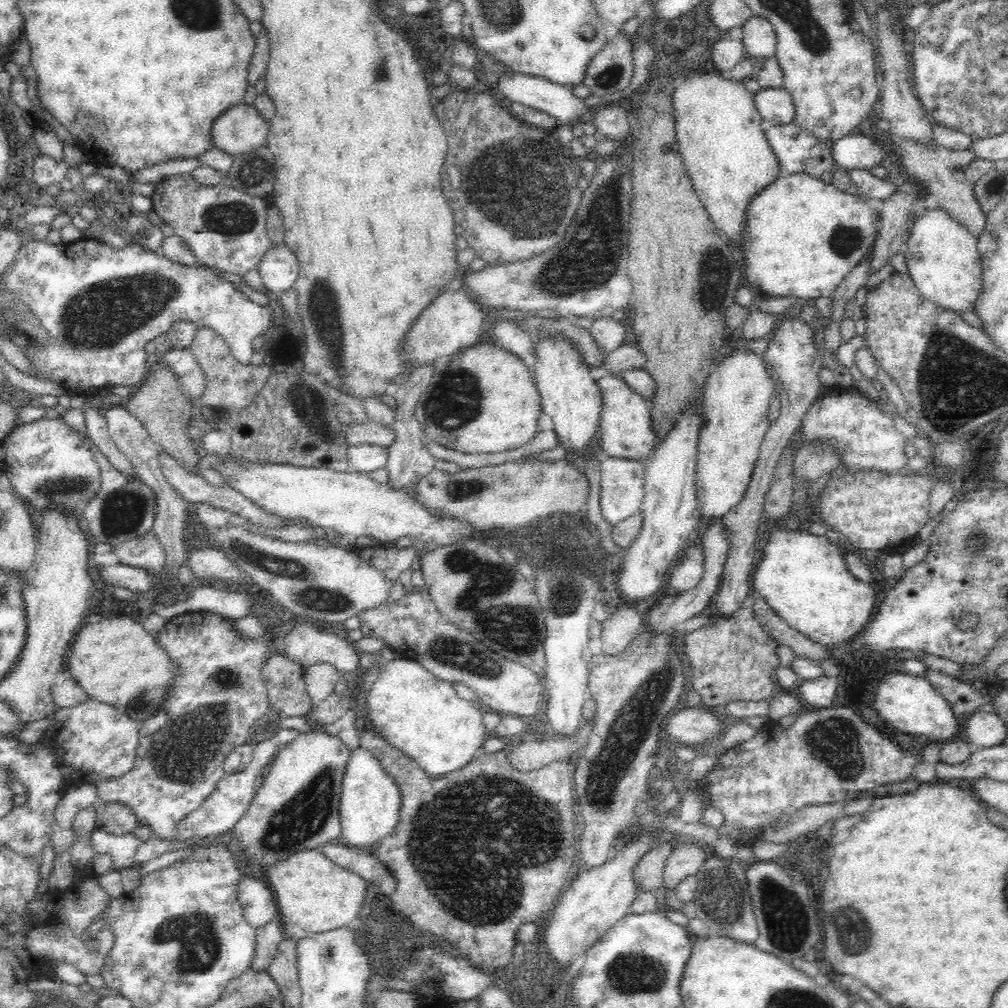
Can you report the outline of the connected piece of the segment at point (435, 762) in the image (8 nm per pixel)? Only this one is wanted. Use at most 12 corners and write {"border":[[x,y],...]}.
{"border":[[394,655],[364,714],[430,779],[491,735],[485,708]]}

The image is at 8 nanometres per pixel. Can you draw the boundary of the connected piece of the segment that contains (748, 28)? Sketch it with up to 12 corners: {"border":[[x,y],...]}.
{"border":[[753,14],[742,30],[747,56],[775,56],[778,37],[768,18]]}

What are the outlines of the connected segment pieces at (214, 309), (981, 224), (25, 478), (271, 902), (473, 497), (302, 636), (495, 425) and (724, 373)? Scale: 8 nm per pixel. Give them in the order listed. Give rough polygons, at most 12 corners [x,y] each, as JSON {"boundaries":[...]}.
{"boundaries":[[[131,241],[28,242],[1,275],[70,395],[135,389],[146,344],[208,328],[238,362],[270,308]],[[891,148],[895,166],[922,180],[939,208],[974,238],[987,214],[965,177],[976,151]],[[60,417],[15,426],[2,469],[33,513],[75,512],[99,487]],[[264,877],[244,879],[239,901],[256,929],[279,913]],[[573,462],[433,468],[413,485],[476,529],[585,511]],[[304,621],[280,650],[304,668],[330,662],[341,674],[360,668],[351,640]],[[479,342],[432,362],[431,442],[502,452],[543,414],[520,355]],[[736,350],[705,380],[695,480],[702,517],[747,493],[773,378]]]}

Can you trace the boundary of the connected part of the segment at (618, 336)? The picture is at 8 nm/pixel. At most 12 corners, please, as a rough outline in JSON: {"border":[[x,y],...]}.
{"border":[[621,315],[593,320],[592,337],[609,353],[624,345]]}

